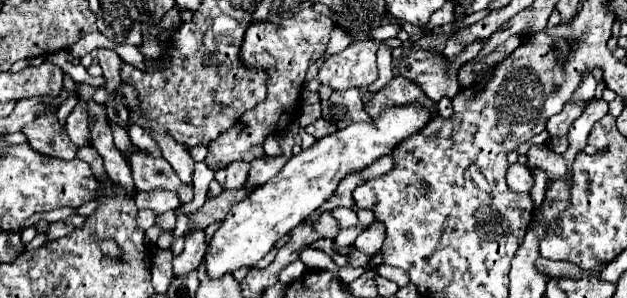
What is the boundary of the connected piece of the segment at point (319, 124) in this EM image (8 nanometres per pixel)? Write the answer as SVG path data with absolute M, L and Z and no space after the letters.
M318 118L316 122L312 122L312 124L308 124L306 126L306 132L308 134L312 134L314 138L322 138L322 136L328 136L330 132L336 132L338 128L334 128L334 124L330 124L328 120L322 120L322 118Z

